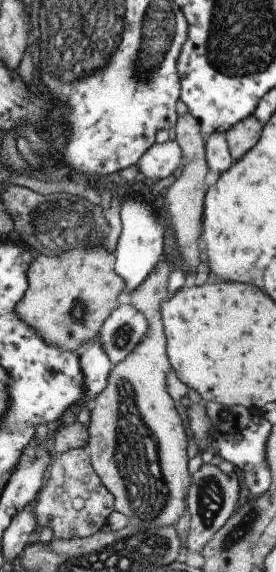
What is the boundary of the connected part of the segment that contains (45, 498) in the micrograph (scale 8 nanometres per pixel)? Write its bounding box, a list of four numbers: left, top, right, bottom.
[32,448,113,539]

